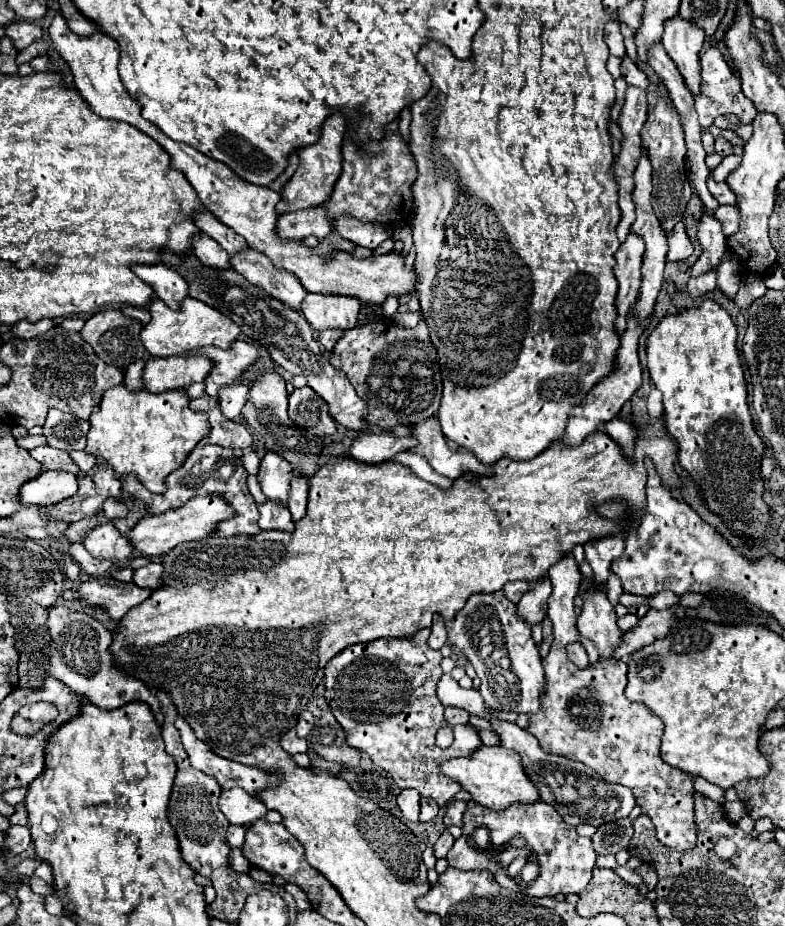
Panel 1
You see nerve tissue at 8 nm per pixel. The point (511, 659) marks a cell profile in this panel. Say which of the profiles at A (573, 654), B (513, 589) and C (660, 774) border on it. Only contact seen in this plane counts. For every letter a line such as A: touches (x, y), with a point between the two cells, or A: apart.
A: apart
B: touches (508, 598)
C: touches (541, 689)

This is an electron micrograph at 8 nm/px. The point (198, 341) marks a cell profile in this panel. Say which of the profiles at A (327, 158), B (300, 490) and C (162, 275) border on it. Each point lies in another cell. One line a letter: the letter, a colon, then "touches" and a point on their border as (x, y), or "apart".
A: apart
B: apart
C: touches (167, 305)

